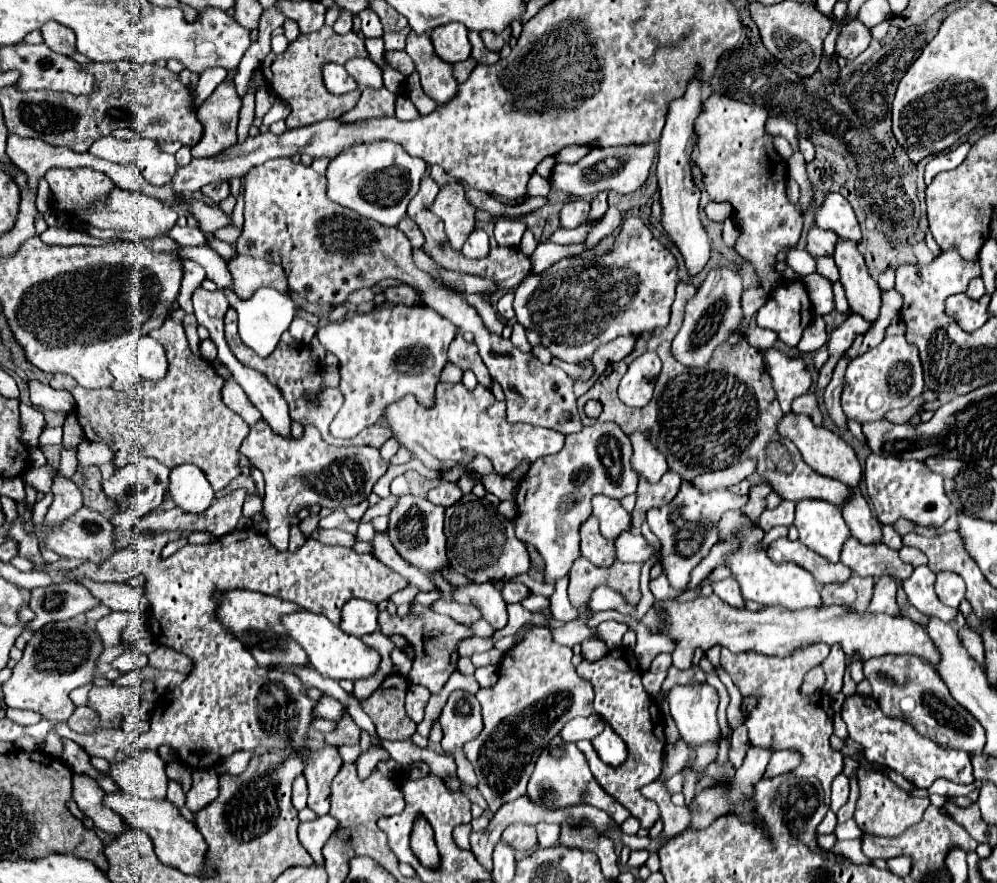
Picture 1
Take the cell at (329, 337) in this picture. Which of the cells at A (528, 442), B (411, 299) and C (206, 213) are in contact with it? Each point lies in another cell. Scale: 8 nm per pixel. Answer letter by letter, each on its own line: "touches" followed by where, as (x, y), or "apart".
A: touches (416, 401)
B: touches (404, 304)
C: apart

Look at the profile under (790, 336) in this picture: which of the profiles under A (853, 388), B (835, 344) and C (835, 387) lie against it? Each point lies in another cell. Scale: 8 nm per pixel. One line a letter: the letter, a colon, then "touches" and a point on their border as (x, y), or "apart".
A: apart
B: apart
C: apart

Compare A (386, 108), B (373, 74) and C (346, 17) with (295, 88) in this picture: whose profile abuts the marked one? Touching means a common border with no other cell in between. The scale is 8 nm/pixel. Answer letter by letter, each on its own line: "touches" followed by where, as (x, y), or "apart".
A: touches (356, 103)
B: touches (354, 57)
C: touches (339, 33)

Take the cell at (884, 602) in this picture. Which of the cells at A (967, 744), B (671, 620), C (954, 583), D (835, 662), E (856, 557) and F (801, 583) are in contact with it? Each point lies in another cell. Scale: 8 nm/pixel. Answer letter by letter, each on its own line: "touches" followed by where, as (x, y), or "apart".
A: apart
B: touches (885, 613)
C: apart
D: apart
E: touches (888, 575)
F: apart

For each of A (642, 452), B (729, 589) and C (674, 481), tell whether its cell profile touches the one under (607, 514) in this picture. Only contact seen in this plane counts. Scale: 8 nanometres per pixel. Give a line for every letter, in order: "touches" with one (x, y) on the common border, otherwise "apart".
A: apart
B: apart
C: touches (631, 522)

